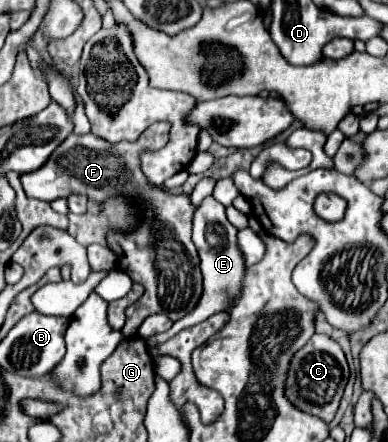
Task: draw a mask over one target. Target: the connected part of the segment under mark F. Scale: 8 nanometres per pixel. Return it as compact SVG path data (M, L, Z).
M166 121L154 123L150 125L138 141L120 141L118 145L110 145L108 141L102 141L100 137L96 137L94 133L86 133L86 135L70 135L52 155L50 161L46 161L46 165L34 173L26 173L20 177L22 187L26 187L28 197L36 197L42 201L54 201L58 197L70 197L70 195L86 195L90 201L104 205L104 201L112 199L112 197L120 197L120 199L128 199L134 203L134 207L140 207L140 219L138 219L138 227L134 231L110 231L106 235L106 243L108 247L116 253L118 257L118 267L122 271L126 271L132 281L142 283L142 287L146 289L144 295L126 309L126 325L122 327L124 333L136 333L138 327L142 325L142 321L154 313L164 313L168 315L172 321L178 321L180 317L184 317L186 311L190 311L200 295L202 295L202 273L200 273L200 261L198 261L198 253L196 247L190 239L192 235L192 217L196 211L196 205L190 201L190 195L180 193L174 195L158 185L154 185L142 171L140 167L140 157L144 151L158 151L162 149L168 139L170 139L170 125Z

